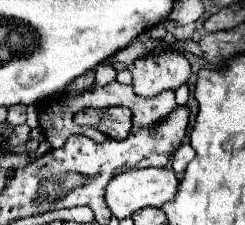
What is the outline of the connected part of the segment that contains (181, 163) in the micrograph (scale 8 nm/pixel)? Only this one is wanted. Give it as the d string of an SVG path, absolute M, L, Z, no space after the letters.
M183 144L183 146L179 146L177 152L173 154L173 170L175 170L177 174L181 174L193 158L195 158L195 150L193 150L191 144Z

